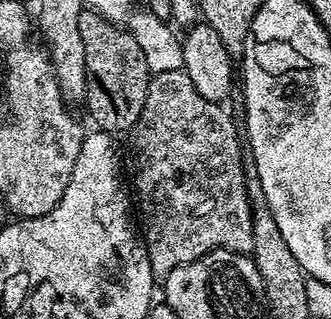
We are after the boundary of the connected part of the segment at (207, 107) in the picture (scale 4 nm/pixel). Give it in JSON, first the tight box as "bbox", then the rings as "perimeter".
{"bbox":[132,70,254,282],"perimeter":[[[167,70],[153,75],[148,88],[148,105],[139,124],[139,137],[132,147],[136,153],[134,200],[138,205],[138,224],[150,258],[152,279],[163,282],[170,270],[186,266],[219,248],[251,253],[254,222],[244,185],[246,152],[242,147],[242,134],[237,121],[235,124],[231,114],[224,109],[225,105],[202,98],[183,70]]]}

